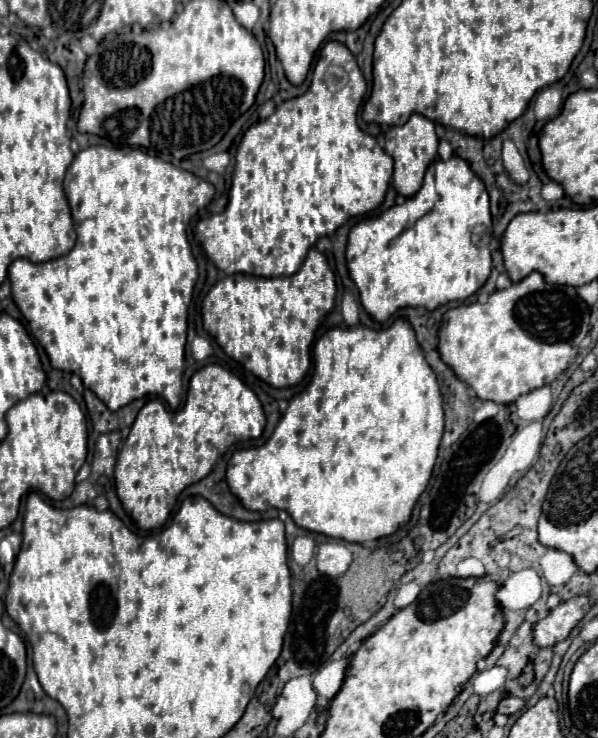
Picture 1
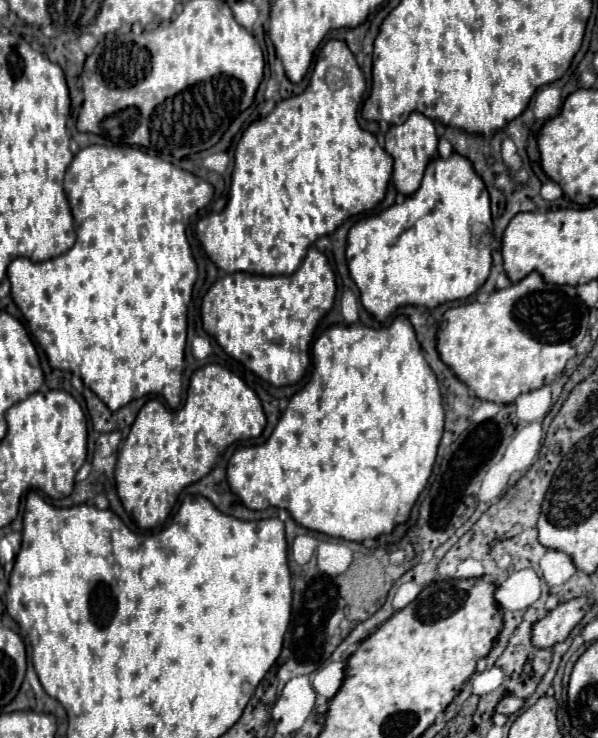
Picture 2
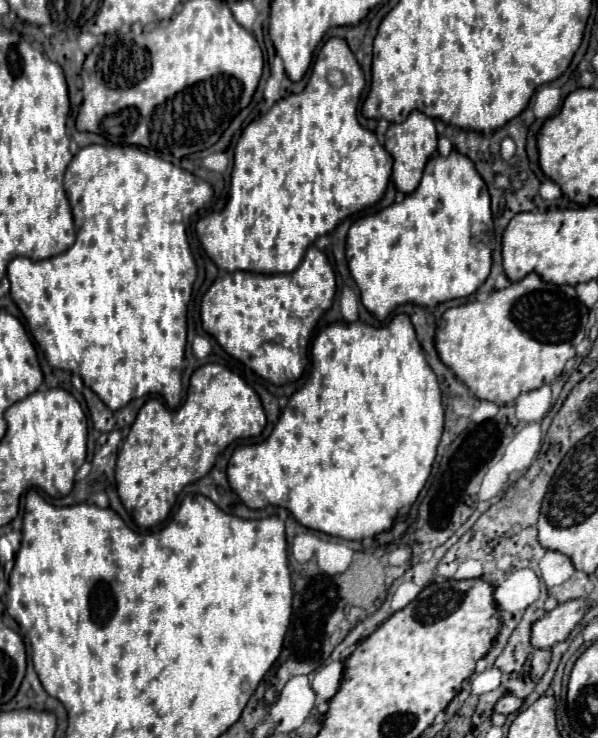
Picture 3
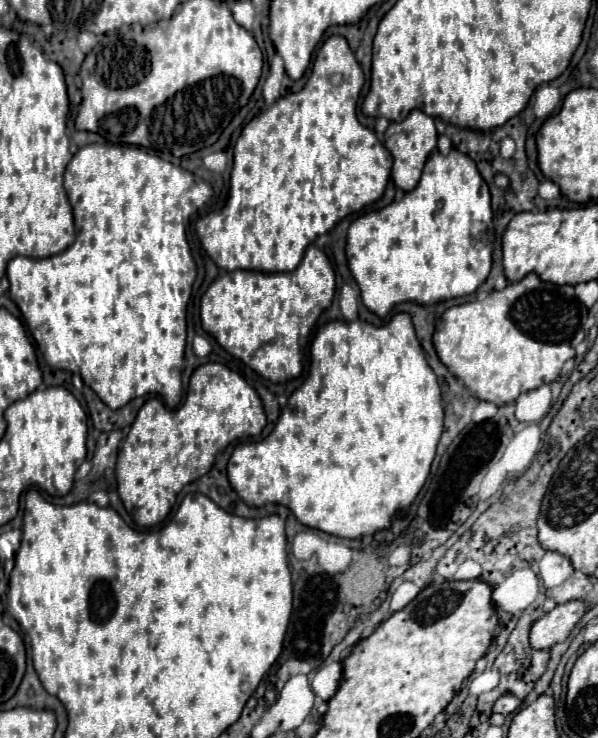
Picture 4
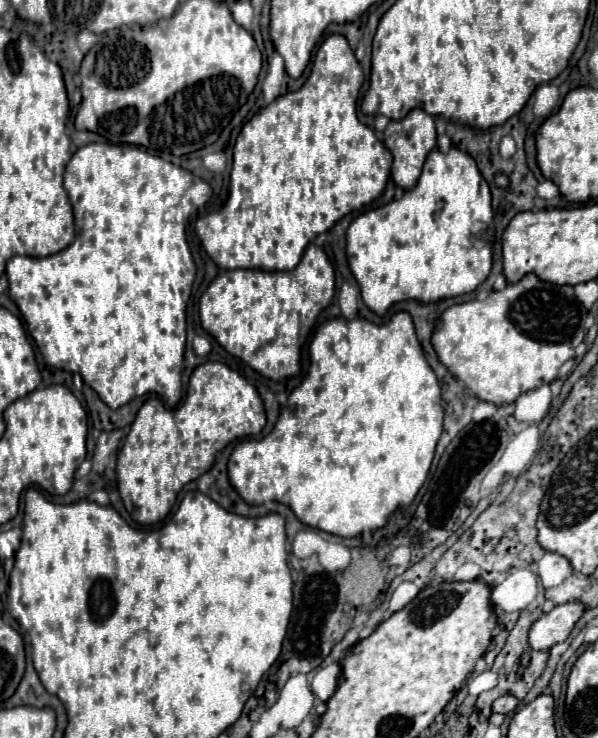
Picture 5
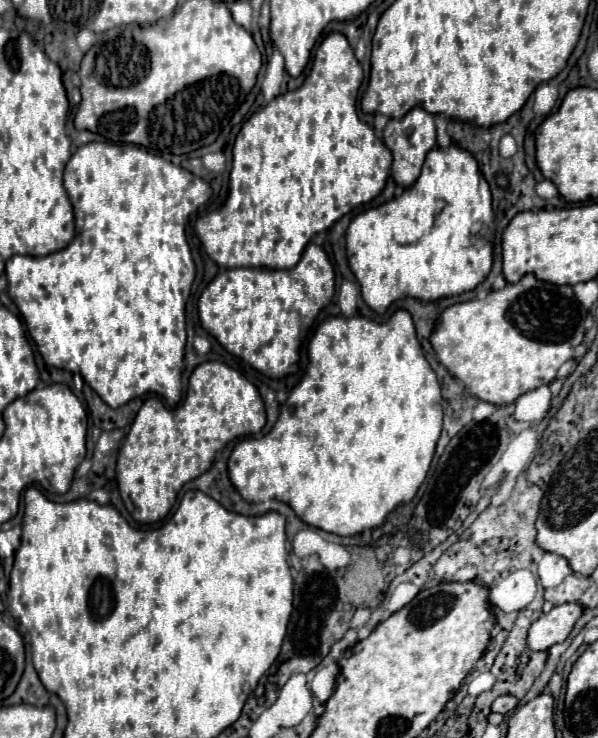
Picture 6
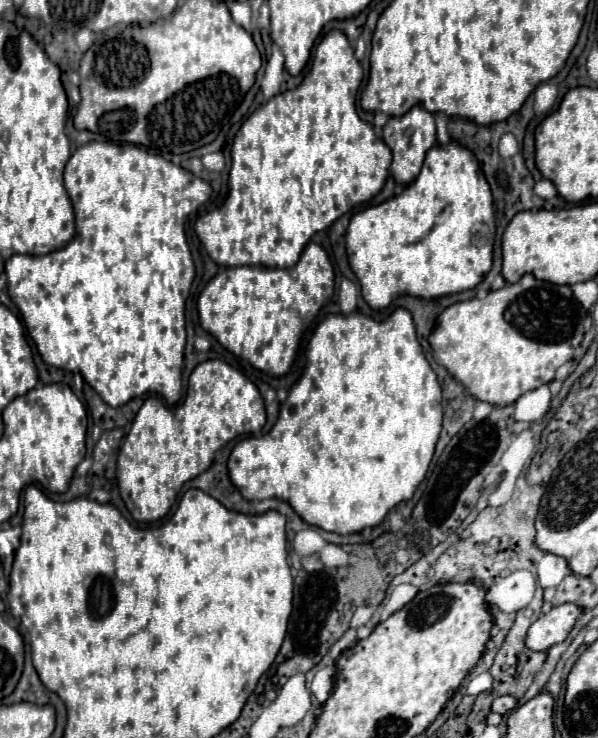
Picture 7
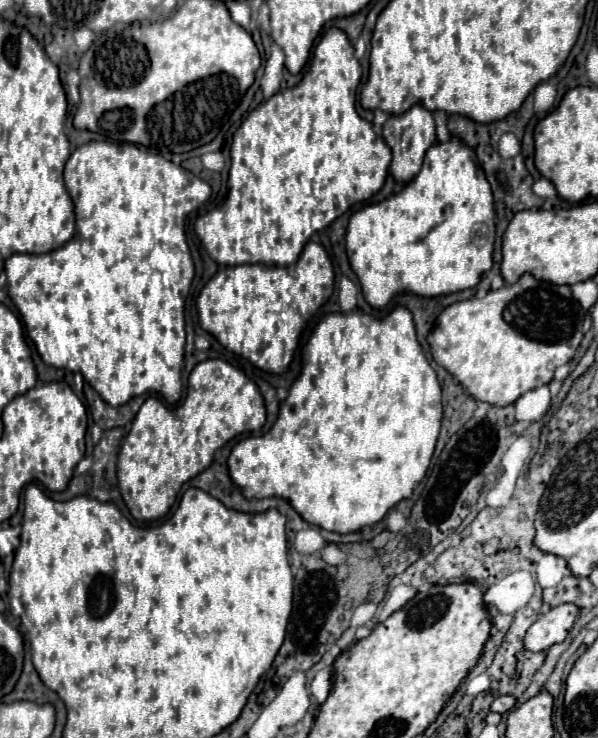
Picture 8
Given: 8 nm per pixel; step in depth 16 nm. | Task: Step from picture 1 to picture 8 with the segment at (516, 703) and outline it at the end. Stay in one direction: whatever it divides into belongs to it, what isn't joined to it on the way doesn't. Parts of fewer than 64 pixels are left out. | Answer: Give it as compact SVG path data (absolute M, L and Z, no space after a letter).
M498 696L498 698L492 702L490 710L492 710L492 712L498 712L498 714L504 714L504 712L508 712L514 704L516 704L516 698L514 698L514 696Z

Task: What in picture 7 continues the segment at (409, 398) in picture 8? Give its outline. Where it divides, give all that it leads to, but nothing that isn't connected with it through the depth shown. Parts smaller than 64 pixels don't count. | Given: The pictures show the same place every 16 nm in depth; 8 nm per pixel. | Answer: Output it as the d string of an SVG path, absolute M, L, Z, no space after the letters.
M396 308L382 322L378 322L370 316L364 316L360 312L352 312L348 316L330 314L314 328L314 332L304 348L304 356L306 356L306 366L302 370L302 376L296 380L286 402L282 404L280 416L278 416L276 424L272 426L272 430L264 436L244 438L234 446L234 450L228 458L230 478L240 488L240 492L246 500L280 498L280 500L286 500L298 512L298 516L312 526L318 526L322 530L336 532L336 534L354 534L366 526L380 524L396 504L400 504L402 500L410 500L416 486L424 480L428 466L430 466L430 460L432 460L432 454L434 454L434 446L436 446L440 428L442 428L442 404L440 404L442 390L440 390L436 372L428 364L428 360L422 352L422 346L416 340L416 328L412 322L412 314L406 308Z

